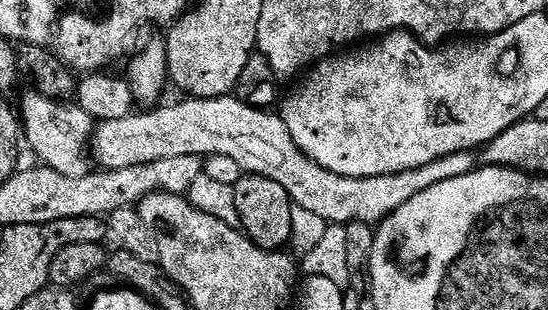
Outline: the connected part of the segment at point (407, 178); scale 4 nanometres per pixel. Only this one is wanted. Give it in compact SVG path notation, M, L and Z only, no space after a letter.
M224 95L220 99L184 97L181 100L181 103L176 103L173 107L160 105L155 109L145 110L148 111L145 115L133 113L121 119L103 120L92 133L91 158L95 162L97 159L100 162L97 164L103 170L113 171L114 169L126 169L162 161L162 157L188 157L190 155L231 157L234 161L238 161L241 172L270 177L270 181L278 181L278 185L282 185L282 189L286 189L286 193L292 198L295 206L311 209L314 214L325 219L330 225L347 225L352 222L378 225L387 215L402 209L402 205L406 205L406 201L410 201L410 197L418 197L418 193L426 193L426 189L430 189L430 185L442 185L442 181L454 181L454 177L462 177L466 173L477 170L478 167L478 159L473 152L459 151L450 153L438 161L430 161L430 165L422 165L418 169L410 169L397 175L379 175L365 179L342 177L338 173L330 173L326 169L322 169L317 163L306 158L298 149L298 145L294 145L294 141L279 114L273 113L271 110L251 107L244 100L232 95Z

